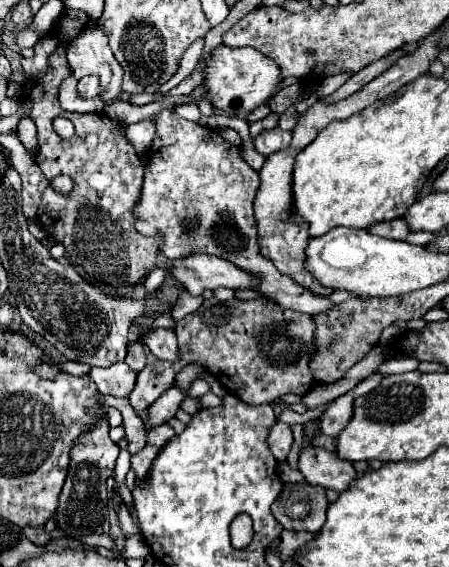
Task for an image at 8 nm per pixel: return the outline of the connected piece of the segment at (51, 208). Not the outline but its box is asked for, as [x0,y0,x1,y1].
[27,49,163,291]

